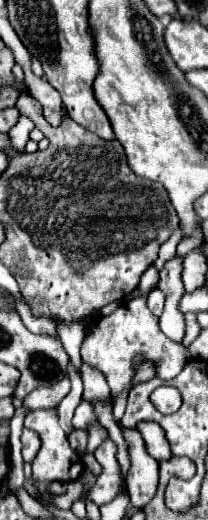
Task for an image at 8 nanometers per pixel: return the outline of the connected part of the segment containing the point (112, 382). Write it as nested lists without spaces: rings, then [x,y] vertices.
[[[144,297],[132,299],[126,305],[120,305],[108,317],[98,319],[98,323],[90,327],[88,335],[82,341],[82,361],[88,363],[90,367],[98,369],[106,377],[106,381],[112,389],[114,419],[116,421],[122,419],[124,409],[126,409],[130,383],[132,383],[136,369],[138,369],[138,367],[134,367],[136,357],[142,357],[142,361],[154,363],[156,377],[162,381],[174,379],[184,369],[186,361],[190,359],[188,347],[164,337],[164,333],[158,327],[158,317],[152,315],[152,311],[148,311]]]

